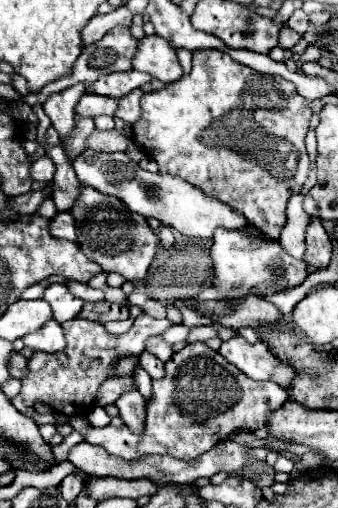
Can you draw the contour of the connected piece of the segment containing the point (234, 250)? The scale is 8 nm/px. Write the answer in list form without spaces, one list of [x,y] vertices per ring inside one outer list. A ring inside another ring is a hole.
[[[216,229],[214,245],[210,249],[214,261],[214,281],[212,285],[220,291],[226,303],[236,303],[248,297],[250,289],[260,289],[266,293],[278,293],[304,283],[308,275],[308,265],[300,259],[290,257],[278,241],[266,241],[260,237],[246,237],[240,231]]]

